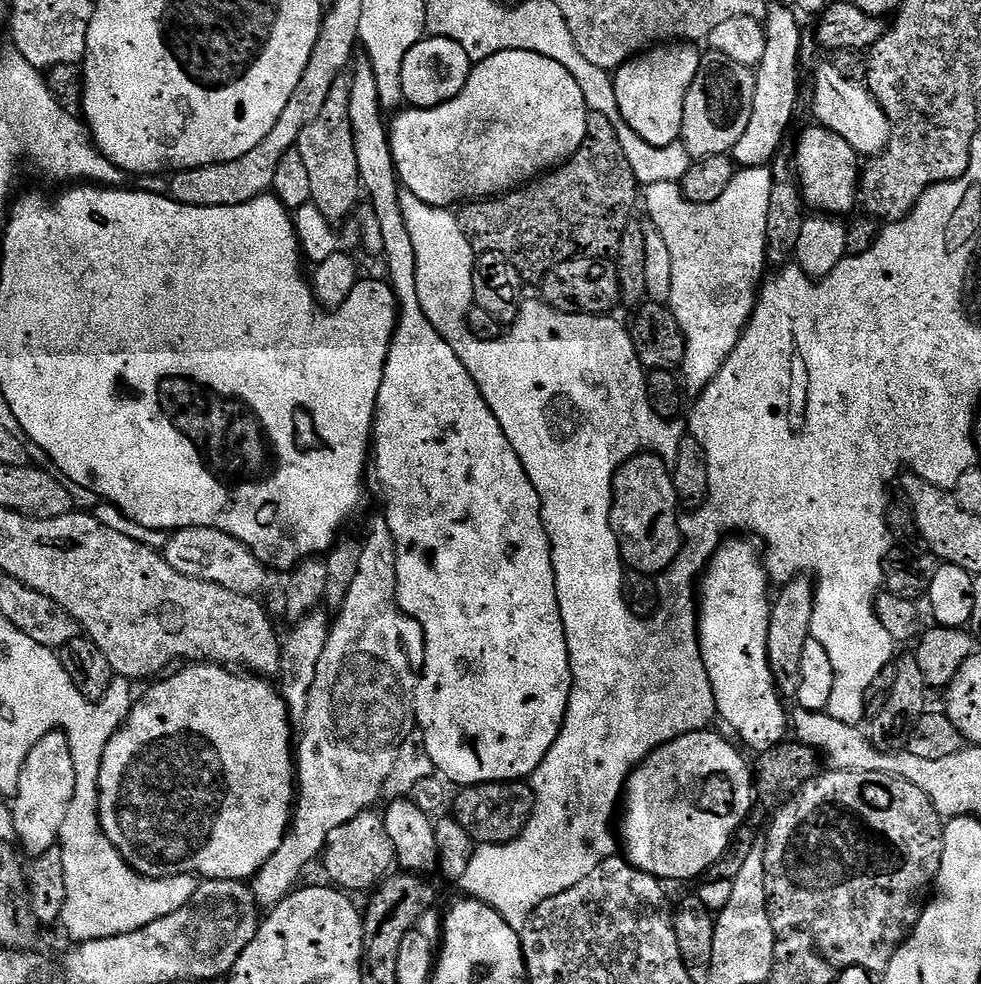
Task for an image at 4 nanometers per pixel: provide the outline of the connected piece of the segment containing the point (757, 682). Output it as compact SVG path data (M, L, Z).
M736 538L725 539L717 548L698 584L700 657L710 678L717 717L721 721L724 719L736 731L737 738L746 747L753 748L753 753L759 754L770 750L775 744L785 743L786 733L790 728L790 716L787 711L784 713L785 701L776 690L774 674L770 674L768 665L766 638L770 638L770 614L773 606L770 596L768 600L768 569L764 566L757 545L751 539L732 539Z

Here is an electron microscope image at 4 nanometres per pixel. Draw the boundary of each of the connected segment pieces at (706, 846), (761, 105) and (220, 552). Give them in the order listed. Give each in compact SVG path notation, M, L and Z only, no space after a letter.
M705 730L702 732L691 732L685 736L678 737L677 740L671 740L669 744L662 745L651 752L642 763L632 770L632 775L628 777L626 785L626 804L628 800L628 817L624 820L624 836L622 832L622 840L628 843L628 853L626 859L628 863L635 866L638 870L642 870L646 874L655 876L661 881L668 880L692 880L695 876L703 877L708 871L708 867L714 862L718 862L718 858L722 858L722 854L727 850L729 844L732 843L736 832L739 828L745 827L748 815L754 809L754 784L751 779L744 780L744 764L740 760L728 760L728 744L713 730Z
M775 2L769 3L768 14L762 21L766 51L762 54L762 62L755 69L754 110L750 114L746 131L742 133L742 138L738 138L730 153L741 169L771 165L777 152L781 151L783 144L780 143L796 114L796 103L800 100L800 24L796 21L797 13L791 7L788 8Z
M182 528L171 533L168 545L162 548L162 555L178 574L186 574L186 578L198 578L202 582L214 582L218 586L226 586L226 590L234 590L234 594L246 594L256 596L268 584L269 569L258 557L252 553L245 544L238 542L230 534L226 534L217 528Z

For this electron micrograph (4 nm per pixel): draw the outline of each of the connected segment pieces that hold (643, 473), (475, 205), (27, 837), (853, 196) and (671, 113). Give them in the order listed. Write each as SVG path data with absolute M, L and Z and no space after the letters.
M641 454L620 465L612 480L610 507L612 528L627 567L649 574L667 570L682 547L682 516L680 520L672 473L664 461L657 455Z
M592 112L588 118L586 138L570 159L511 192L465 203L459 209L458 219L464 235L477 253L505 256L500 258L515 268L521 277L540 278L554 266L575 260L577 256L608 258L619 252L622 234L633 219L632 207L636 200L638 204L636 188L638 189L638 181L624 153L617 125L612 124L610 118L600 112Z
M59 730L46 733L30 750L11 801L16 840L22 852L24 847L25 857L44 854L46 850L57 847L62 822L73 801L75 785L76 771L68 737Z
M811 127L801 134L800 145L794 151L794 167L805 205L820 214L847 217L847 212L858 204L862 157L846 138L834 134L829 128Z
M665 42L659 46L653 46L627 60L621 68L615 69L614 83L616 97L618 98L618 110L622 114L627 131L638 134L646 144L655 148L671 148L681 139L682 114L686 94L698 74L701 49L692 42Z

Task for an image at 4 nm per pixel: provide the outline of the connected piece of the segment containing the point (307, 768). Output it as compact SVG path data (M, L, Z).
M376 514L372 520L372 525L368 528L369 536L363 537L360 545L360 557L358 558L358 575L354 577L354 583L350 585L350 594L346 594L346 598L342 602L342 606L335 613L334 619L331 621L328 630L328 641L326 642L326 650L322 650L322 658L318 662L318 674L314 677L314 686L310 686L310 706L306 706L306 722L302 726L301 734L298 736L298 791L294 796L294 811L290 817L290 823L287 832L284 834L282 846L278 846L278 850L274 854L270 854L270 858L256 873L251 881L250 887L252 893L256 895L256 903L261 909L271 910L277 904L282 903L285 898L301 883L300 875L304 872L304 867L311 862L312 859L319 857L324 850L324 843L330 838L333 830L338 830L338 826L346 826L346 822L350 822L350 818L354 818L358 814L369 811L373 807L372 804L376 799L380 800L386 778L389 777L394 767L394 760L398 755L398 748L405 741L406 736L417 727L416 722L416 686L418 683L418 672L412 669L412 664L408 661L408 656L404 653L404 640L408 640L413 635L417 635L418 629L400 610L400 603L396 601L396 543L394 542L394 534L390 530L388 521L383 515Z

